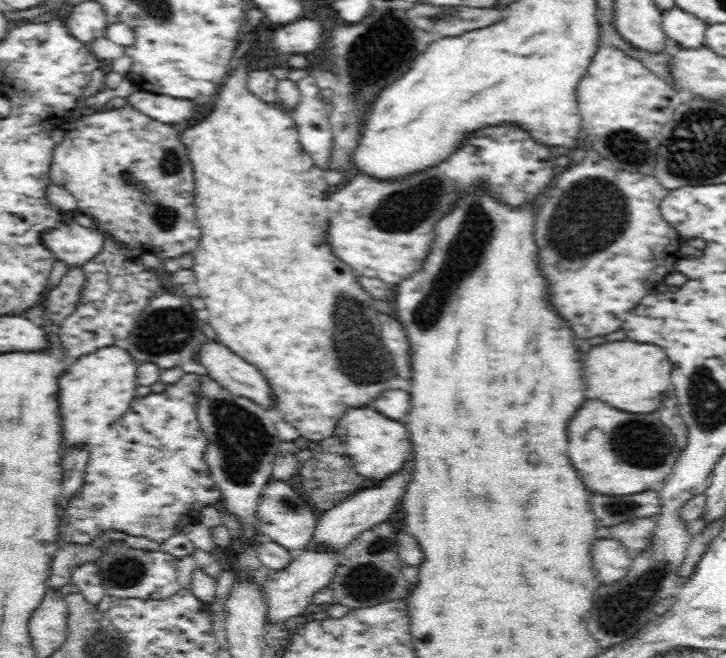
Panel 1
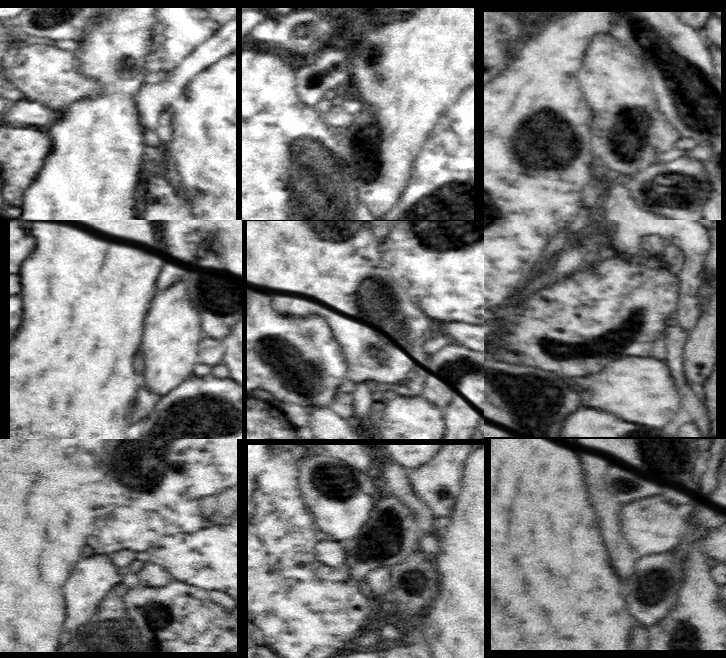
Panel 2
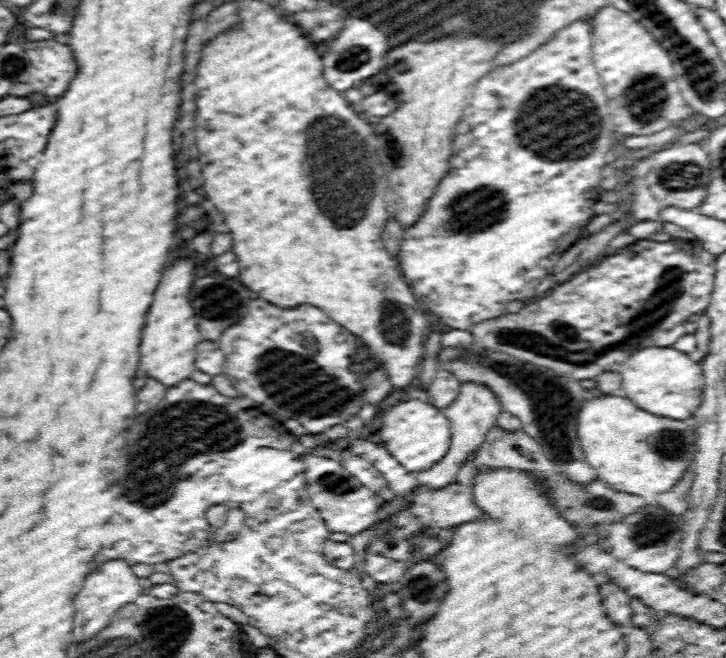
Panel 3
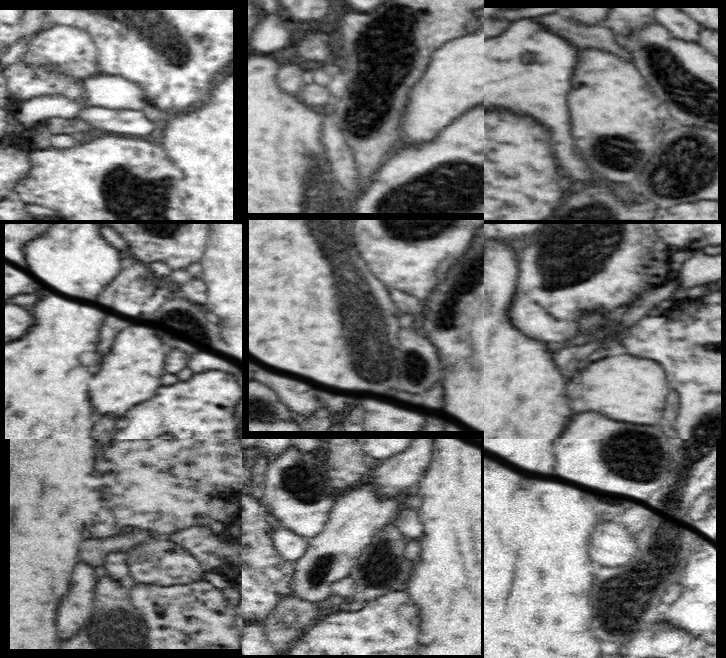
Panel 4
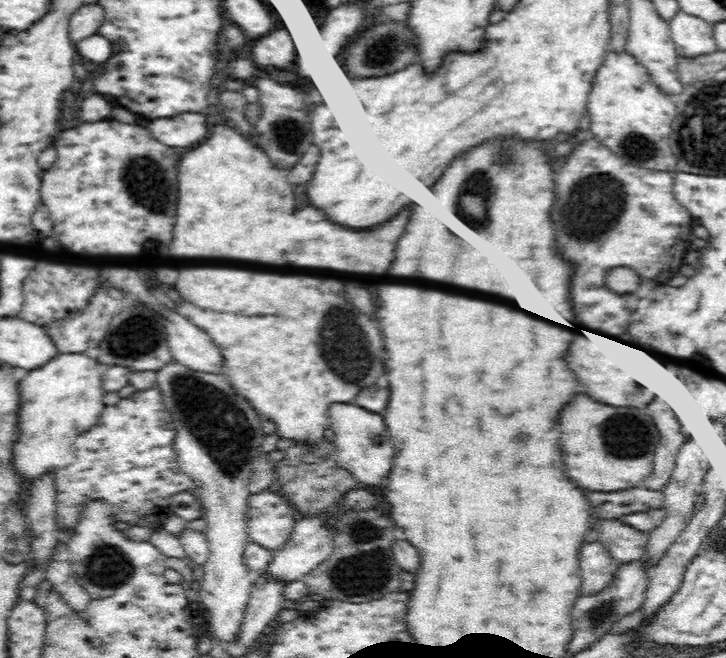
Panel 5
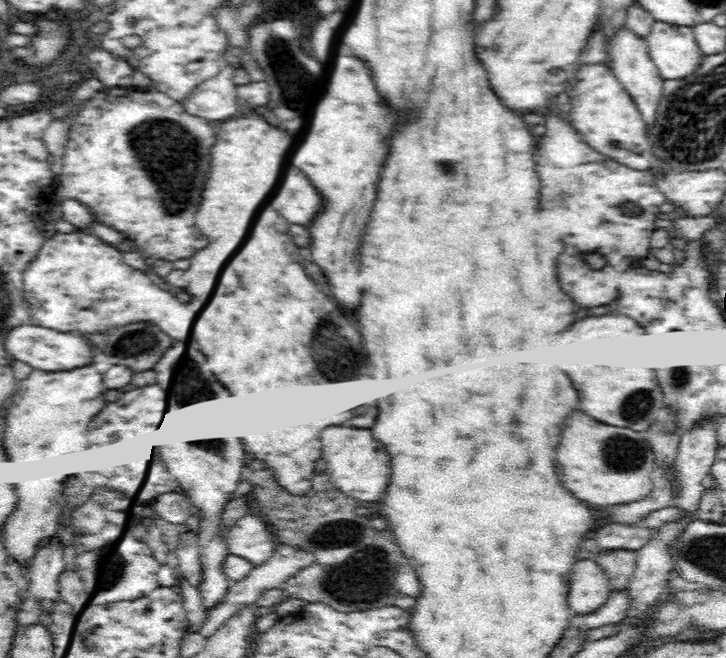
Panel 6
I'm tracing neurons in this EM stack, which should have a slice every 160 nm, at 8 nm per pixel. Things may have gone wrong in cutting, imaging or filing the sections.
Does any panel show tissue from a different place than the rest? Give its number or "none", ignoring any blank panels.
none

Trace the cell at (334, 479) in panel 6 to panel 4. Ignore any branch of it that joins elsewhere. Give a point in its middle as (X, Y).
(394, 419)

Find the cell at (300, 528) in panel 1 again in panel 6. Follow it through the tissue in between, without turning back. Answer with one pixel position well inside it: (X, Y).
(250, 538)

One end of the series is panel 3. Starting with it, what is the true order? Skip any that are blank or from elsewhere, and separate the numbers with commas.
3, 2, 4, 1, 5, 6

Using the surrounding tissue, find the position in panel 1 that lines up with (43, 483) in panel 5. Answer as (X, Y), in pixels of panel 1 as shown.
(57, 478)

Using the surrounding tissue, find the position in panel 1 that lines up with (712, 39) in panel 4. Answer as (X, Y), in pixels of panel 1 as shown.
(721, 29)

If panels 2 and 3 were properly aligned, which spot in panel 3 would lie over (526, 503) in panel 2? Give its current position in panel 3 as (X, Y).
(514, 523)

